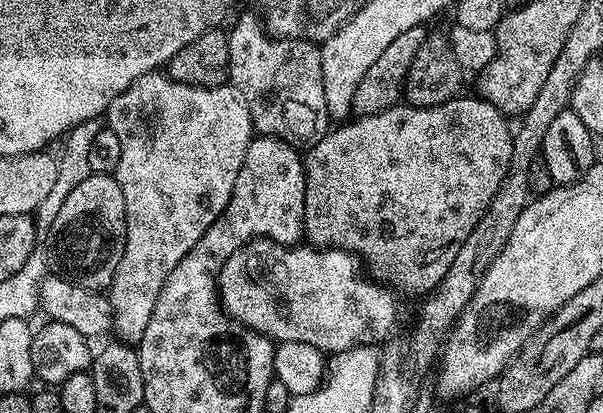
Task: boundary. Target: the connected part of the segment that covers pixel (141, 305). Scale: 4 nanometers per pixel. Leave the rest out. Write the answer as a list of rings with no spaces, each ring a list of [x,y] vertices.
[[[162,70],[150,71],[137,77],[137,81],[133,81],[133,85],[129,85],[129,89],[125,89],[125,93],[121,93],[121,97],[117,97],[111,102],[105,113],[105,123],[106,126],[113,129],[113,133],[117,133],[117,137],[121,137],[121,165],[117,165],[114,177],[121,185],[121,193],[125,193],[125,205],[127,206],[127,244],[125,245],[125,253],[121,257],[121,265],[109,288],[111,308],[115,311],[113,331],[122,342],[135,345],[145,333],[145,325],[149,325],[149,317],[157,305],[157,299],[169,273],[173,273],[173,269],[177,269],[177,265],[189,253],[189,249],[193,249],[193,245],[197,245],[197,241],[201,241],[201,237],[207,232],[209,225],[213,225],[213,221],[217,221],[219,214],[229,205],[229,197],[233,197],[233,185],[237,185],[237,173],[241,173],[245,153],[253,138],[253,124],[247,99],[237,88],[230,85],[221,87],[185,85],[181,81],[171,78]]]

